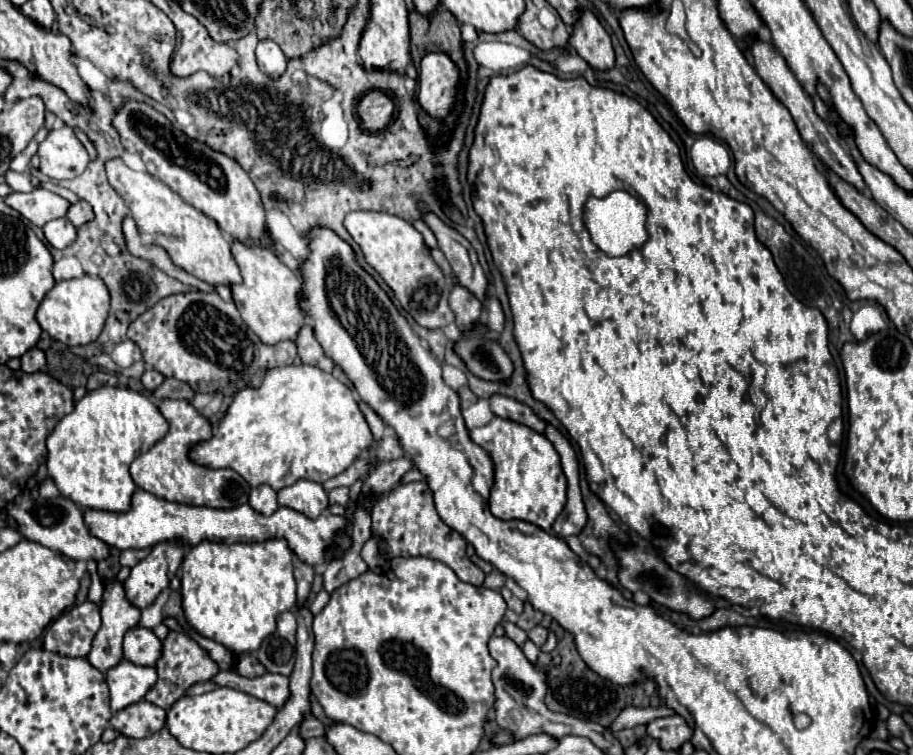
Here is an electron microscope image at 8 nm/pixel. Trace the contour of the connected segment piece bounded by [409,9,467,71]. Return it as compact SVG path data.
M439 9L433 17L423 17L419 13L409 15L411 35L413 35L413 61L415 65L429 51L443 51L453 61L461 61L461 69L467 71L467 61L463 55L463 39L459 21L447 11Z

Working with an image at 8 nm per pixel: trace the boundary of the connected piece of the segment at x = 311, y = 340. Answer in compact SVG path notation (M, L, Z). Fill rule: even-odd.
M305 323L303 329L299 331L299 337L297 337L297 353L299 353L299 357L301 357L303 363L315 365L321 371L331 373L333 367L335 367L335 361L331 357L325 357L325 351L321 349L319 341L313 337L313 325L311 323Z

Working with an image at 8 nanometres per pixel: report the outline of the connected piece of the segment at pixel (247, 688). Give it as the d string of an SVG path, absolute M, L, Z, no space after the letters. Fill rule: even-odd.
M229 669L229 671L219 671L213 677L213 681L223 687L245 691L245 693L249 693L257 699L263 699L275 707L281 707L289 697L289 679L281 677L279 673L265 673L261 677L249 679L249 677L237 675L233 669Z

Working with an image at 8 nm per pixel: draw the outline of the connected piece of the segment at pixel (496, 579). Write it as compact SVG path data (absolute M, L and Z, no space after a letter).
M493 571L493 573L489 573L489 575L485 577L485 585L487 585L489 589L499 591L499 589L505 585L505 575L499 573L499 571Z

